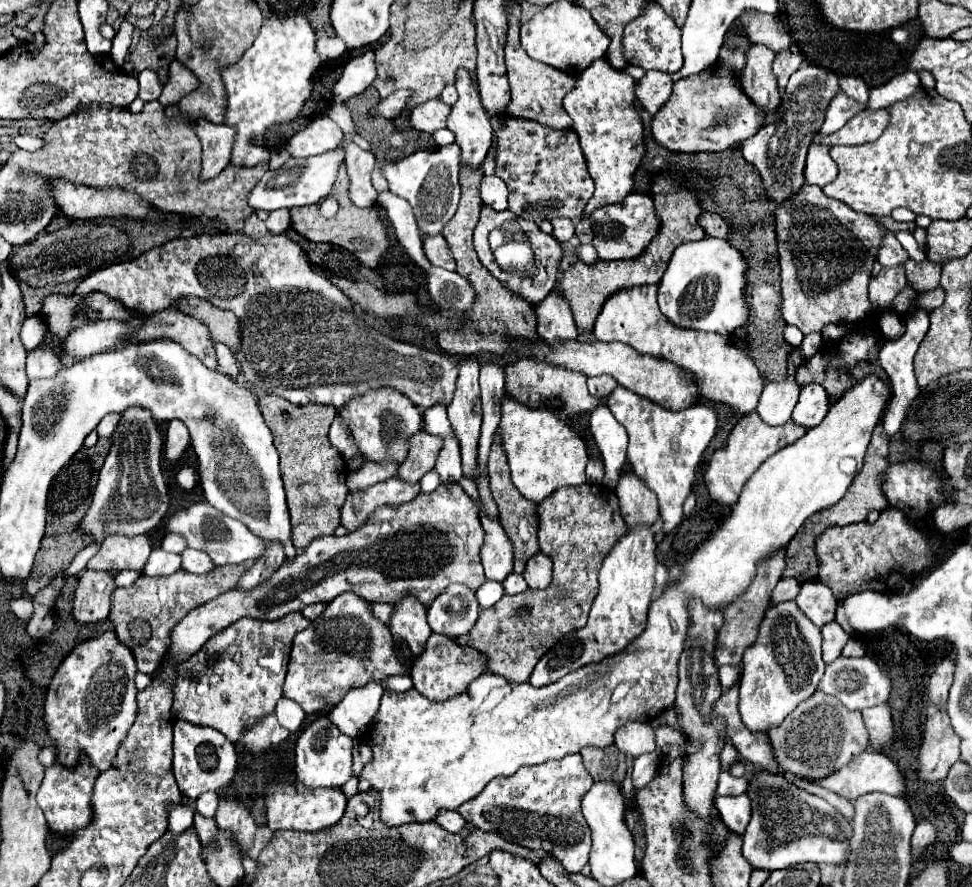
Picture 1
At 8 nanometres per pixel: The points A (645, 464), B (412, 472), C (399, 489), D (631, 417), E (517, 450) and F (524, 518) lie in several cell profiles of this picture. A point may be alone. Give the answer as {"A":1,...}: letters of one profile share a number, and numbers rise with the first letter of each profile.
{"A":1,"B":2,"C":3,"D":1,"E":4,"F":5}

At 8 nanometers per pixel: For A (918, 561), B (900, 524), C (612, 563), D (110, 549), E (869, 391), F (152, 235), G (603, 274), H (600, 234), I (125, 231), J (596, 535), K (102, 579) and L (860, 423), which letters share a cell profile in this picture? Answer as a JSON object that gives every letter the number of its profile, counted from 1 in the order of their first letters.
{"A":1,"B":1,"C":2,"D":3,"E":4,"F":5,"G":6,"H":7,"I":5,"J":8,"K":9,"L":4}

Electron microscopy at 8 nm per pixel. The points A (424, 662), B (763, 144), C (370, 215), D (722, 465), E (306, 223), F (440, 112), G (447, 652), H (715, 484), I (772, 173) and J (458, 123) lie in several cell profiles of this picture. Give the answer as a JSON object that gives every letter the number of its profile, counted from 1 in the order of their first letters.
{"A":1,"B":2,"C":3,"D":4,"E":3,"F":5,"G":1,"H":4,"I":2,"J":6}

